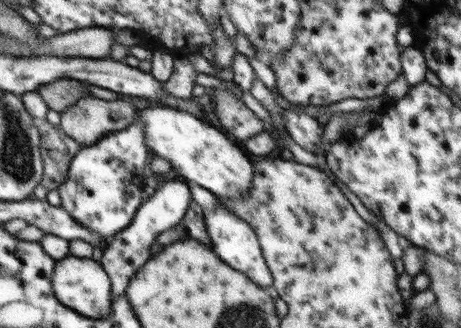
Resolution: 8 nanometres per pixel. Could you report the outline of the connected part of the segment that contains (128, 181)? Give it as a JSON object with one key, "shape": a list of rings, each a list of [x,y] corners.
{"shape":[[[136,119],[126,129],[103,137],[100,143],[78,149],[67,169],[67,179],[57,191],[62,201],[61,207],[72,216],[72,219],[78,221],[78,224],[82,224],[82,227],[110,239],[132,222],[142,204],[141,193],[145,187],[147,166],[151,158],[143,137],[143,125]]]}

